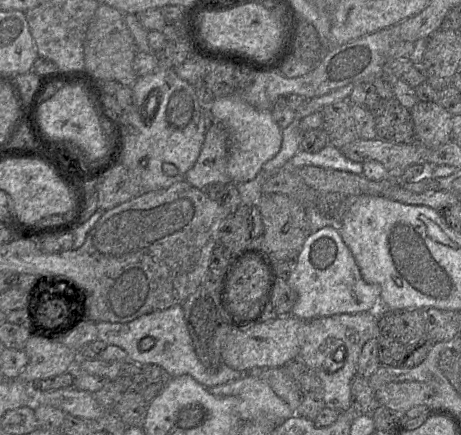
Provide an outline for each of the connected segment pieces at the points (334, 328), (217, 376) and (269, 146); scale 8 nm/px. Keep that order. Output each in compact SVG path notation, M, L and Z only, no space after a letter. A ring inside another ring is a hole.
M375 312L338 314L302 322L299 359L319 378L325 407L338 412L350 411L351 382L357 375L358 360L363 346L377 336L377 314Z
M182 304L171 306L168 309L144 314L127 323L97 322L98 339L107 345L115 345L122 348L128 359L140 366L158 365L164 374L169 377L190 375L198 383L206 388L225 384L239 379L243 373L234 370L221 363L216 370L206 369L199 361L193 343L185 323ZM150 337L154 340L151 349L143 351L140 342L143 338Z
M236 93L216 98L208 108L208 114L215 122L220 123L228 134L227 172L231 182L242 184L253 180L262 171L264 164L279 152L282 129L274 121L271 110L258 110Z

